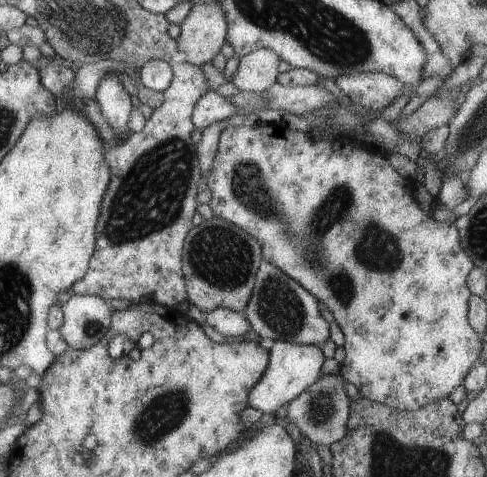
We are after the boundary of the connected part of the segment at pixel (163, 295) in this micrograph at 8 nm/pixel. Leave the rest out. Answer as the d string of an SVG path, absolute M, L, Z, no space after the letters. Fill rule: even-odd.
M172 63L174 77L162 92L164 103L156 107L141 132L131 132L125 140L104 150L104 159L110 167L110 181L103 195L101 212L96 224L96 245L88 262L88 271L83 278L72 284L70 293L95 295L103 300L129 300L139 303L143 296L153 296L156 303L176 308L188 298L186 280L182 269L182 248L185 237L192 229L193 214L199 203L196 200L202 178L197 158L196 144L191 141L194 124L192 112L195 103L209 86L202 67L191 63Z

